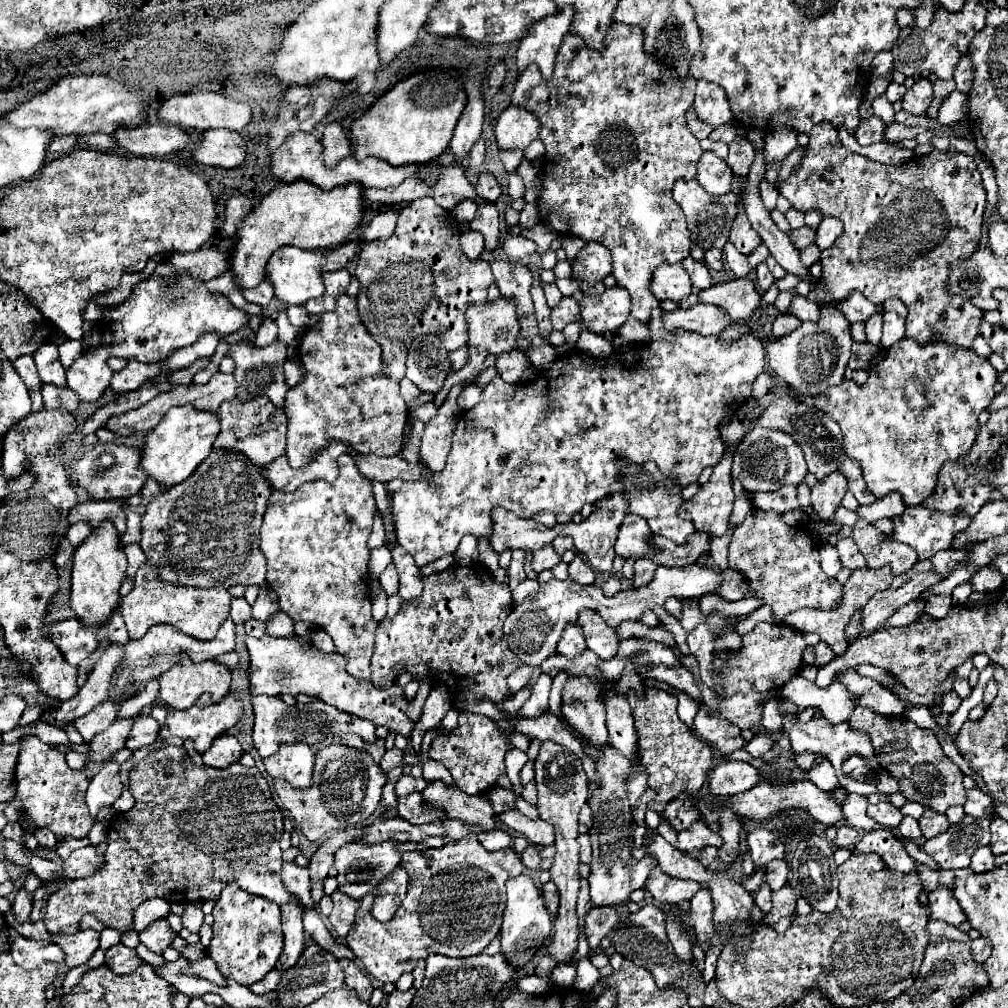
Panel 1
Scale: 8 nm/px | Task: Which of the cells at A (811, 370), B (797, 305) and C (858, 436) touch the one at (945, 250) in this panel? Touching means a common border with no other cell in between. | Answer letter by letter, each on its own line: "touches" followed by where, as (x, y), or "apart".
A: touches (829, 304)
B: touches (812, 300)
C: touches (933, 339)

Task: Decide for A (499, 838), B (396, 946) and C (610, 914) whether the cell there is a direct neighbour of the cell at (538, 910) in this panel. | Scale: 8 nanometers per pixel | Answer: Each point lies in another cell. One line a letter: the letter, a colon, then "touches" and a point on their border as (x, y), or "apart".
A: apart
B: touches (505, 898)
C: apart

